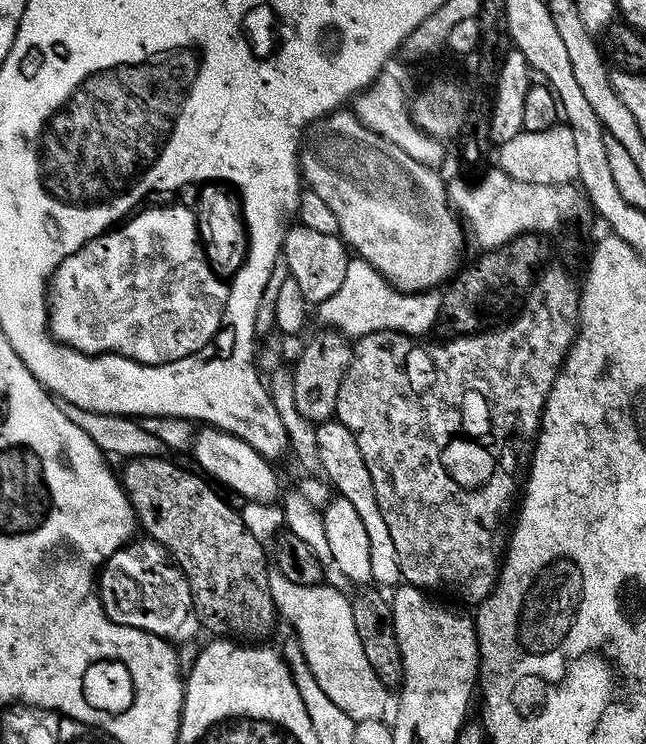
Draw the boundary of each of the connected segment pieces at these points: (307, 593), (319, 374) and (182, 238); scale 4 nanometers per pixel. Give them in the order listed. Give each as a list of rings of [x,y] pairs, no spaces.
[[[277,575],[274,595],[279,615],[292,623],[295,639],[300,642],[306,662],[310,662],[310,670],[314,670],[314,678],[318,678],[318,686],[322,686],[330,702],[346,710],[354,721],[381,719],[388,708],[389,689],[376,677],[362,652],[362,642],[354,626],[351,599],[326,585],[324,582],[295,584],[290,578]]]
[[[324,330],[300,352],[296,369],[292,372],[292,404],[304,420],[312,420],[313,425],[323,424],[335,417],[338,406],[338,390],[342,390],[344,375],[352,361],[352,344],[349,337]]]
[[[176,204],[173,208],[148,208],[145,212],[137,211],[119,226],[102,233],[101,236],[94,237],[90,242],[83,244],[77,252],[67,256],[52,273],[50,283],[46,288],[48,318],[52,335],[60,343],[67,344],[70,348],[77,348],[80,352],[125,356],[131,360],[137,360],[139,364],[165,364],[202,351],[216,337],[217,330],[224,322],[228,284],[216,277],[216,271],[208,265],[208,259],[204,256],[204,246],[200,243],[200,231],[196,228],[196,213],[191,207],[188,208]]]

